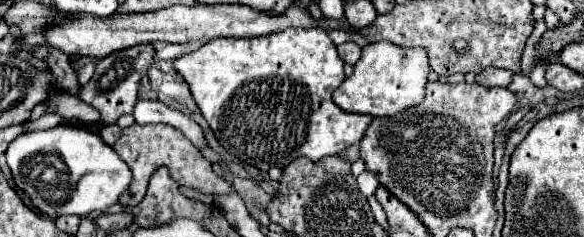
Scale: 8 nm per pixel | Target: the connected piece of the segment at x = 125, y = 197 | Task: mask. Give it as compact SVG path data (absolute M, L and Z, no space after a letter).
M135 123L135 125L121 131L121 137L115 141L113 149L129 165L129 169L133 173L133 181L131 181L129 189L119 197L121 205L135 207L137 203L141 203L141 199L145 197L151 173L161 165L169 167L171 177L179 185L189 185L201 193L227 195L233 191L231 185L223 177L217 177L213 173L211 163L199 153L199 149L179 129L173 129L171 125L137 125Z

